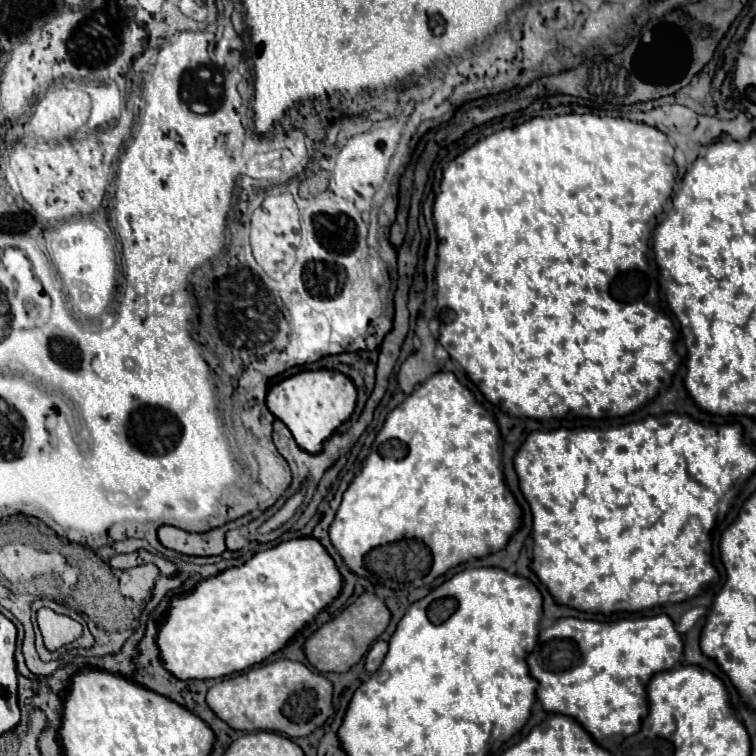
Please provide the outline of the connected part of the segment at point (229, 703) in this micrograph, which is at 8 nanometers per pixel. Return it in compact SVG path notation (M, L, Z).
M276 660L226 678L208 690L206 700L212 712L234 730L272 730L288 738L306 736L332 716L332 684L322 674L292 660Z

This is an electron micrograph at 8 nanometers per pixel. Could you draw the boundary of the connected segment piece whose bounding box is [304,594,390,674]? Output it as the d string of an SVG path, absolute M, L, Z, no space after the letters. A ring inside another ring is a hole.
M362 594L354 600L354 604L344 608L334 620L320 626L304 642L304 654L306 654L308 662L322 674L346 672L356 662L360 662L360 658L368 652L368 646L386 630L388 622L390 622L390 612L384 606L384 602L380 598L376 598L374 594ZM364 636L366 636L366 646L364 646Z

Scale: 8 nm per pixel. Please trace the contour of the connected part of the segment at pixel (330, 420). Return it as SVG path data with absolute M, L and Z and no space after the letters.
M336 370L298 372L270 388L266 396L266 406L278 420L282 420L288 426L296 444L302 450L316 454L320 452L324 440L330 438L332 432L354 412L356 388L348 376Z

